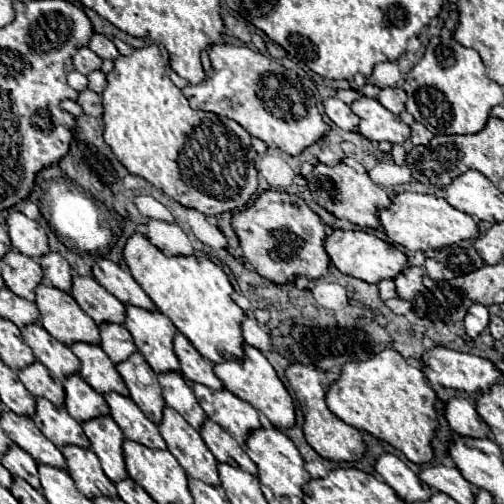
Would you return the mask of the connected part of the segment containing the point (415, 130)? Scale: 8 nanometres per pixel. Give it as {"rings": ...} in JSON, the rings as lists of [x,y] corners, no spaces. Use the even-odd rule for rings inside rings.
{"rings":[[[418,122],[412,124],[410,128],[412,128],[412,138],[410,138],[410,142],[412,142],[414,146],[418,146],[418,144],[424,144],[424,146],[426,146],[426,144],[434,138],[434,134],[428,132],[428,130],[426,130],[422,124],[418,124]]]}

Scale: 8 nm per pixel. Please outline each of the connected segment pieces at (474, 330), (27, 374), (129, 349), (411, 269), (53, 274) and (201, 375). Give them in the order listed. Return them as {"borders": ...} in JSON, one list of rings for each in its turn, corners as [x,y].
{"borders":[[[[474,304],[470,306],[468,314],[464,316],[464,328],[468,336],[478,336],[484,328],[488,326],[488,308],[482,304]]],[[[34,362],[26,366],[24,370],[20,370],[18,376],[20,376],[20,382],[26,386],[26,390],[32,396],[46,398],[54,402],[54,406],[64,406],[64,386],[60,380],[56,380],[50,374],[50,370],[44,364]]],[[[100,324],[100,336],[100,346],[114,364],[124,362],[134,352],[138,352],[138,348],[134,346],[134,338],[130,338],[130,332],[120,324]]],[[[406,266],[398,278],[394,278],[396,284],[396,296],[402,300],[414,300],[420,290],[422,290],[422,278],[424,278],[424,268],[418,266]]],[[[46,254],[38,260],[38,264],[42,266],[44,270],[44,278],[56,286],[58,290],[64,290],[64,292],[70,292],[70,282],[72,282],[72,268],[70,264],[60,256],[60,254]]],[[[180,332],[174,336],[174,350],[176,350],[176,356],[180,360],[182,374],[190,382],[204,384],[204,386],[208,386],[212,390],[222,390],[224,388],[224,384],[214,374],[214,364],[204,360],[198,354],[198,350],[190,344],[190,340],[184,334],[180,334]]]]}

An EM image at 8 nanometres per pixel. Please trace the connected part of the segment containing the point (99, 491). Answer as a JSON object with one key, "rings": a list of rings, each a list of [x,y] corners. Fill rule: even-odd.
{"rings":[[[64,446],[62,454],[68,462],[68,474],[76,482],[76,488],[86,496],[86,498],[98,498],[98,496],[108,496],[108,498],[118,498],[116,486],[104,470],[100,468],[100,460],[92,450],[78,448],[78,446]]]}

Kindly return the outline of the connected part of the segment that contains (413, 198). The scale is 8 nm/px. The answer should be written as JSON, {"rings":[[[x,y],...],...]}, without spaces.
{"rings":[[[416,192],[396,194],[392,206],[380,212],[380,220],[388,238],[394,244],[400,244],[408,250],[422,250],[422,252],[430,248],[440,250],[460,240],[478,236],[478,224],[474,222],[472,216],[456,210],[444,198],[438,198],[434,194],[416,194]]]}

